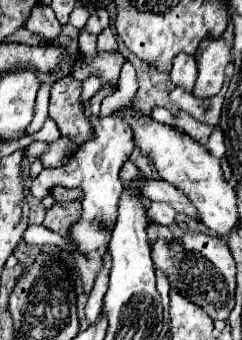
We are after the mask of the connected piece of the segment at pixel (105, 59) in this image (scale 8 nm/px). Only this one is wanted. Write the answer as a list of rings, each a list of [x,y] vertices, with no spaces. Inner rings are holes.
[[[100,52],[96,58],[84,56],[82,62],[76,62],[76,66],[72,68],[72,76],[84,80],[90,74],[98,74],[102,78],[102,82],[116,84],[122,64],[124,64],[124,56],[120,52],[116,52],[116,54]]]

